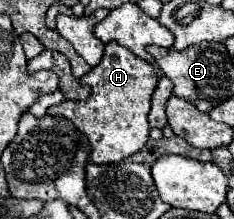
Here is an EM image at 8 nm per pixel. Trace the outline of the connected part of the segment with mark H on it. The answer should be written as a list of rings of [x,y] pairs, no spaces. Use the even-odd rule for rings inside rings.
[[[108,43],[98,67],[92,67],[80,83],[92,89],[90,97],[84,101],[64,99],[62,103],[50,107],[50,113],[70,119],[82,133],[88,135],[92,145],[90,161],[118,163],[140,151],[148,141],[150,99],[158,83],[154,65],[136,57],[132,51],[126,51],[126,47],[118,43]]]

